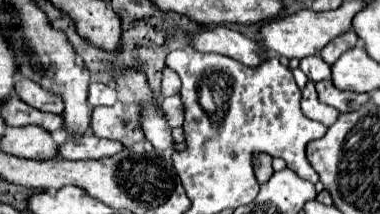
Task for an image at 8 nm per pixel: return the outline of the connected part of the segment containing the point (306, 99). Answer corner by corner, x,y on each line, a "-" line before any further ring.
309,81
303,89
303,99
301,99
301,109
303,109
303,115
313,119
313,121
319,121
327,127
331,127
337,117
339,117
339,111
335,107
329,107
325,103
319,101
317,97
317,91
315,91
315,85

